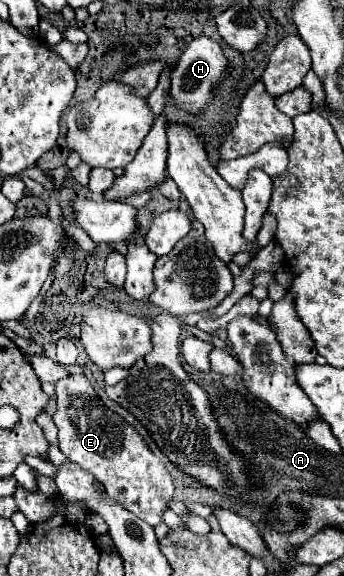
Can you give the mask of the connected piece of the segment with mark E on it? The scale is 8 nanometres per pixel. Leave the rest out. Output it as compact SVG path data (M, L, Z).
M74 374L66 376L56 384L56 414L54 414L54 424L58 426L58 440L60 440L60 450L64 456L68 456L72 462L80 464L84 470L92 472L100 484L106 486L106 492L120 502L126 510L148 522L150 526L156 526L162 522L162 512L168 508L168 500L174 494L174 484L172 478L166 470L166 466L150 452L148 444L140 438L140 434L130 426L122 416L106 408L106 404L98 398L94 392L90 380L84 374Z

